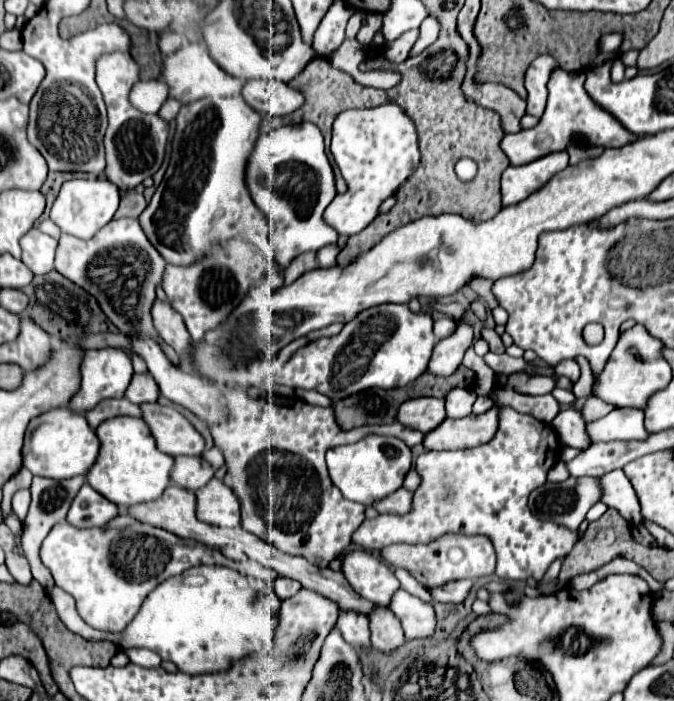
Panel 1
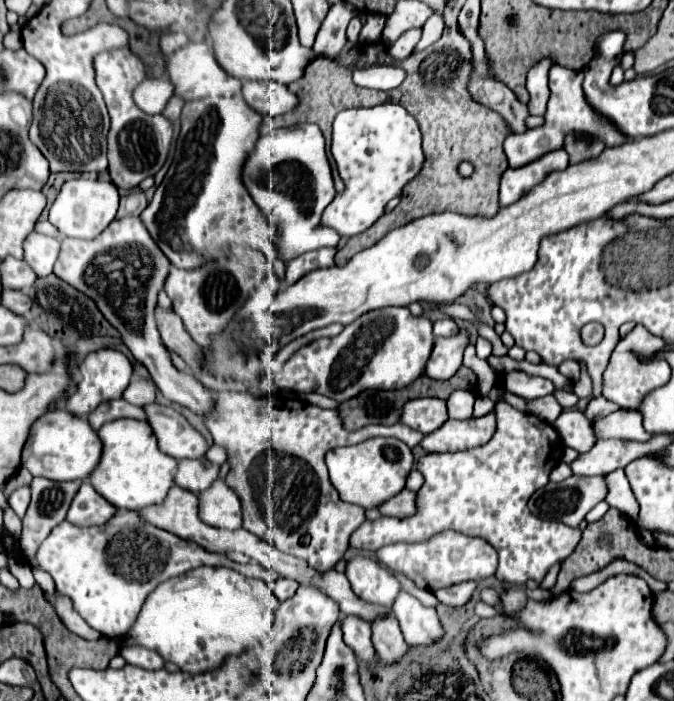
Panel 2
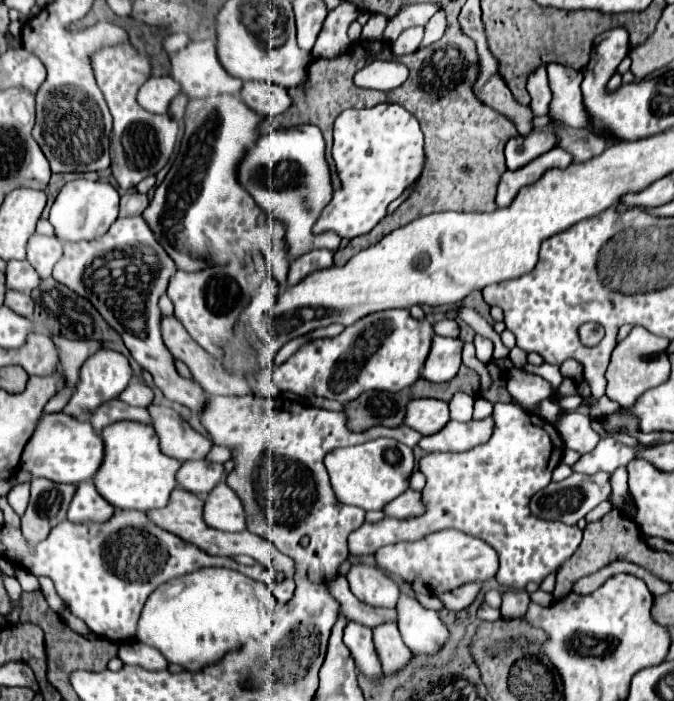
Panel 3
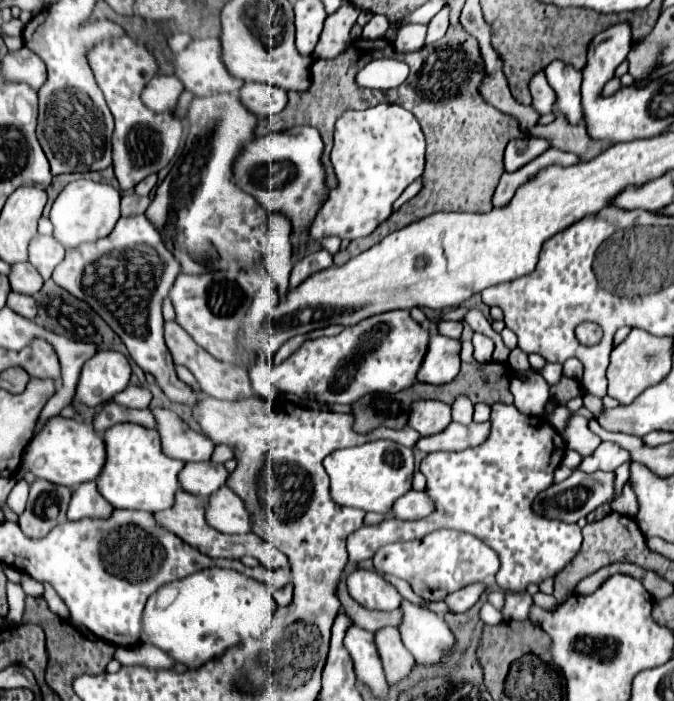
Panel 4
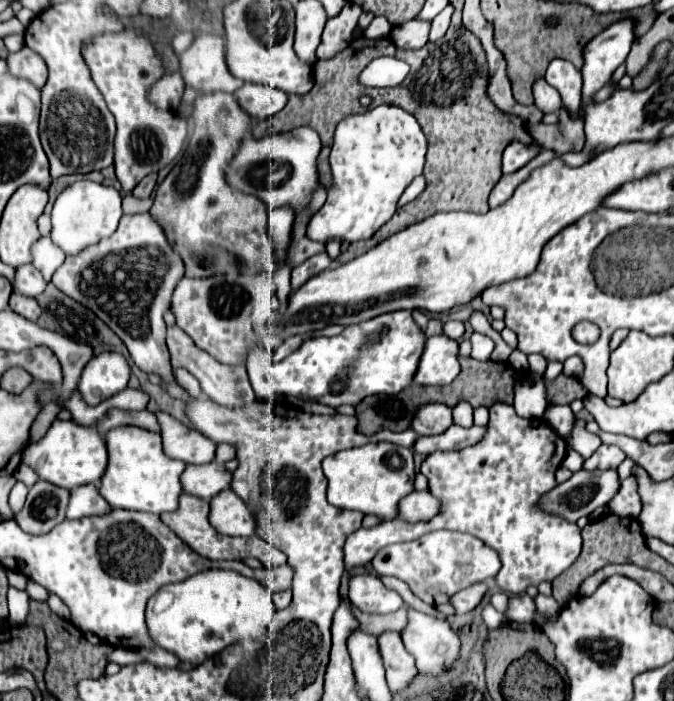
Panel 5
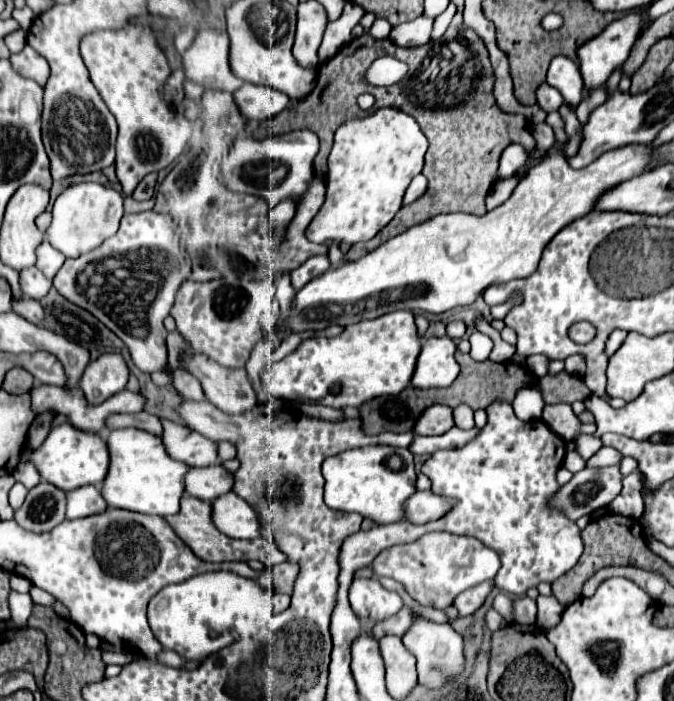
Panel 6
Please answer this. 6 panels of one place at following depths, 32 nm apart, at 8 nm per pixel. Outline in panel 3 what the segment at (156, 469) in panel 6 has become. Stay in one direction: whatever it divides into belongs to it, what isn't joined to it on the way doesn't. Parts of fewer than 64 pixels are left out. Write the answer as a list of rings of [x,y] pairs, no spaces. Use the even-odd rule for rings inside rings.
[[[116,422],[106,432],[104,440],[104,462],[102,470],[94,476],[96,490],[114,506],[130,510],[154,510],[170,504],[170,494],[176,488],[176,472],[182,462],[162,454],[158,434],[152,426],[138,426],[138,422]]]

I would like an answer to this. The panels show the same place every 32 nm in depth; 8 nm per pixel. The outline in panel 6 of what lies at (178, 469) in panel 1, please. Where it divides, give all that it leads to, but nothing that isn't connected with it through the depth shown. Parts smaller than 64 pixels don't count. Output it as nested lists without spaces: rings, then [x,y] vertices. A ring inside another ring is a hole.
[[[224,466],[190,468],[186,478],[186,492],[204,502],[214,502],[222,494],[228,494],[234,486],[234,476]]]

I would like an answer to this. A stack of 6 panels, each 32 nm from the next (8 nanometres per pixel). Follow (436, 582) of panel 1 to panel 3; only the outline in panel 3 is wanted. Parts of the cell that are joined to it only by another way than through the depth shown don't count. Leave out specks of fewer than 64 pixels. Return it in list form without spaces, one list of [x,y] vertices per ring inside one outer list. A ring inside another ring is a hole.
[[[440,530],[416,542],[382,546],[374,554],[374,562],[380,570],[410,582],[414,592],[422,592],[428,596],[440,596],[468,582],[490,580],[498,572],[498,554],[490,546],[486,546],[486,542],[458,530]]]

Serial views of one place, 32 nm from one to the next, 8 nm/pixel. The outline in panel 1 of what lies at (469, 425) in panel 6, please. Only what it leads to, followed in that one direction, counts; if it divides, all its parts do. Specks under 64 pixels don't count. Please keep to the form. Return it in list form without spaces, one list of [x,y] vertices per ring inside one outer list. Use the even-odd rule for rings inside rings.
[[[468,388],[450,390],[450,394],[444,398],[446,402],[446,416],[448,418],[466,418],[472,412],[472,404],[476,400],[476,392]]]

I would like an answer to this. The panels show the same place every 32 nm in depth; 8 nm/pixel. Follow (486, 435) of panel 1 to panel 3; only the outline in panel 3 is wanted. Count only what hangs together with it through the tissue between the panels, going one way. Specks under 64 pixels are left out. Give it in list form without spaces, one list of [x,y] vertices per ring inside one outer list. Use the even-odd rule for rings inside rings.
[[[492,418],[486,420],[472,420],[468,424],[450,420],[438,434],[424,436],[418,446],[424,452],[464,452],[474,446],[484,444],[492,434]]]

